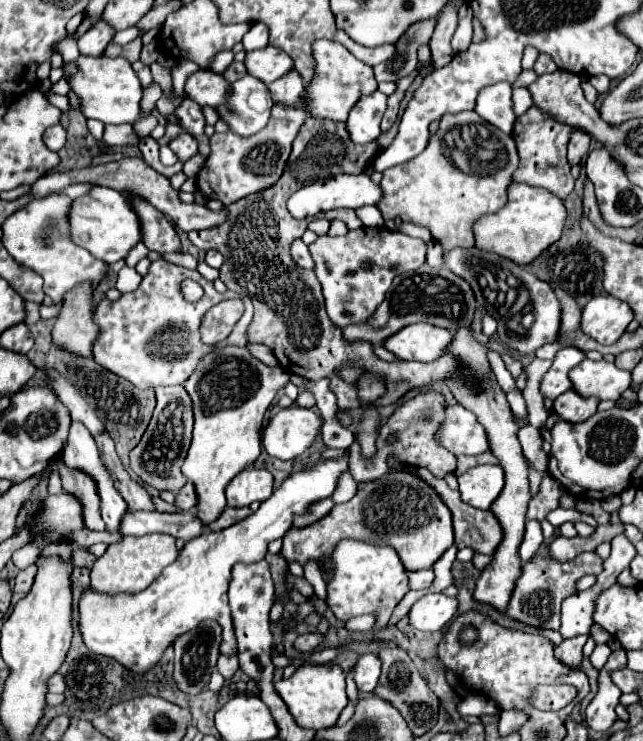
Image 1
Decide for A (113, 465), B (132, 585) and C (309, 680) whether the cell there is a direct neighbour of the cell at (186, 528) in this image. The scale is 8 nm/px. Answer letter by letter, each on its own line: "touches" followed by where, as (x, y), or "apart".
A: touches (141, 509)
B: touches (150, 532)
C: apart

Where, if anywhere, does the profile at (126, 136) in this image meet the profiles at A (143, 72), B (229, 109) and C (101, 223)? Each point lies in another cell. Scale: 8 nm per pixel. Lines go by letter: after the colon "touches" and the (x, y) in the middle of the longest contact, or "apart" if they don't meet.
A: apart
B: apart
C: apart

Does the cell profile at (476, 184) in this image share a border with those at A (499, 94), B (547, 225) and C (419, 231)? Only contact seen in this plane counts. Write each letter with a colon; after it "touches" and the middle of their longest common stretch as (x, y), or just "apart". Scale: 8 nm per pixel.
A: touches (500, 129)
B: touches (491, 213)
C: touches (420, 224)

